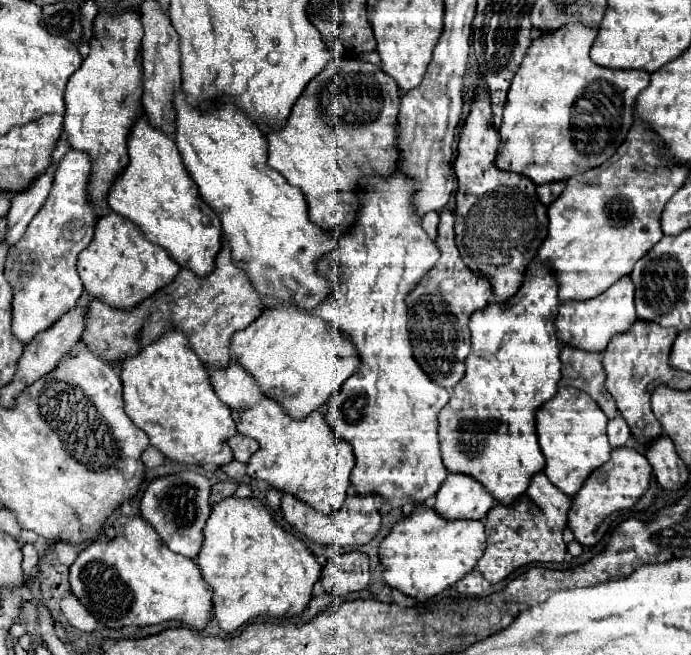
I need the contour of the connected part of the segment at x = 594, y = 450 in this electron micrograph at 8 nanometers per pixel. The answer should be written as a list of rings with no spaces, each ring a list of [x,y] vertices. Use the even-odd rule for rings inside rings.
[[[559,386],[557,394],[543,404],[537,412],[537,436],[541,452],[545,454],[545,476],[567,496],[575,496],[583,486],[585,478],[599,466],[603,466],[611,458],[611,446],[605,434],[607,416],[603,410],[589,398],[589,394],[581,394],[581,390],[573,390],[573,386]]]

